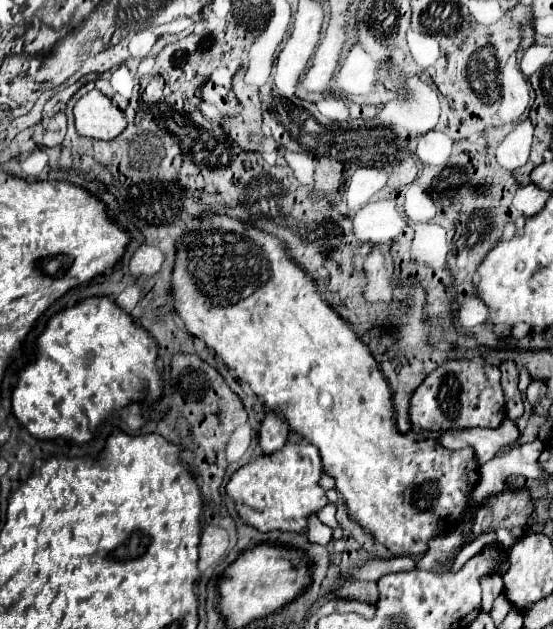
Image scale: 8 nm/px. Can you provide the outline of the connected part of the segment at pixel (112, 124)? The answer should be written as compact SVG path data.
M99 90L87 92L75 106L75 128L81 136L113 140L127 126L125 114Z

